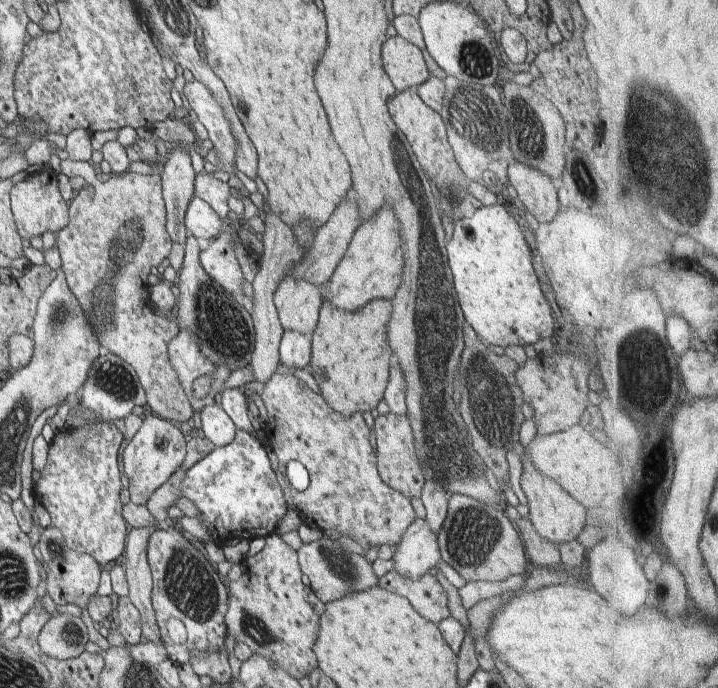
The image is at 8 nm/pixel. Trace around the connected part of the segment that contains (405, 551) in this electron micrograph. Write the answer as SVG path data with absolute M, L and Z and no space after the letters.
M417 518L404 532L394 552L393 570L404 578L418 580L441 561L438 534L425 519Z

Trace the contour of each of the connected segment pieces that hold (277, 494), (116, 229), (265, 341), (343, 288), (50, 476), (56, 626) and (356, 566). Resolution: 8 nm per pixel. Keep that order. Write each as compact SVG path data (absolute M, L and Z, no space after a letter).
M237 430L230 444L214 448L186 471L182 496L198 508L208 541L225 545L232 538L250 541L276 533L278 522L284 518L288 507L264 447L252 434Z
M128 171L118 175L110 174L108 177L93 185L93 192L82 187L76 197L70 200L68 224L56 232L61 269L66 284L84 310L88 325L93 328L94 336L101 340L103 352L115 354L130 364L146 392L146 407L159 417L178 425L192 419L193 414L189 394L174 372L168 352L168 343L179 333L180 328L174 317L154 314L151 285L147 279L150 268L159 266L164 258L169 257L173 243L165 228L167 212L161 189L161 175Z
M269 210L263 213L265 221L265 230L263 235L264 252L258 260L259 272L252 282L254 289L253 310L251 318L254 324L254 352L250 361L250 368L254 374L254 381L265 384L278 368L280 341L283 337L283 328L280 324L279 316L274 304L274 293L278 288L278 284L282 282L282 278L286 275L291 264L300 263L306 256L306 252L300 248L293 233L293 229L289 227L283 220Z
M390 204L382 206L372 218L364 221L354 233L342 260L326 284L320 286L323 300L330 300L336 308L356 312L370 300L394 298L404 276L401 220L396 218Z
M100 421L98 424L86 424L76 430L56 430L55 437L49 444L46 465L33 486L34 498L48 510L52 521L50 526L64 534L66 546L90 554L102 567L116 560L126 550L127 522L123 516L123 504L120 500L123 488L118 466L118 450L122 446L123 439L119 427L102 424Z
M68 612L52 614L37 638L42 652L58 660L80 656L88 641L88 628L82 618Z
M325 534L322 538L303 544L297 550L297 558L303 574L310 579L312 592L324 603L334 602L344 598L346 594L364 592L379 586L380 578L372 570L372 562L368 561L366 554L357 554L340 546L338 540L332 540Z

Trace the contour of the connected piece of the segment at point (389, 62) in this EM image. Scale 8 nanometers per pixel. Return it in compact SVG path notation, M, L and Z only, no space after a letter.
M400 35L389 37L382 45L382 62L396 92L415 89L430 77L422 51Z

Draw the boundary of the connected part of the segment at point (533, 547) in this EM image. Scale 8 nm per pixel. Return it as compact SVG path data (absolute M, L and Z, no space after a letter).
M521 516L516 523L522 533L525 555L535 566L551 568L561 564L559 546L545 540L534 530L529 517Z

